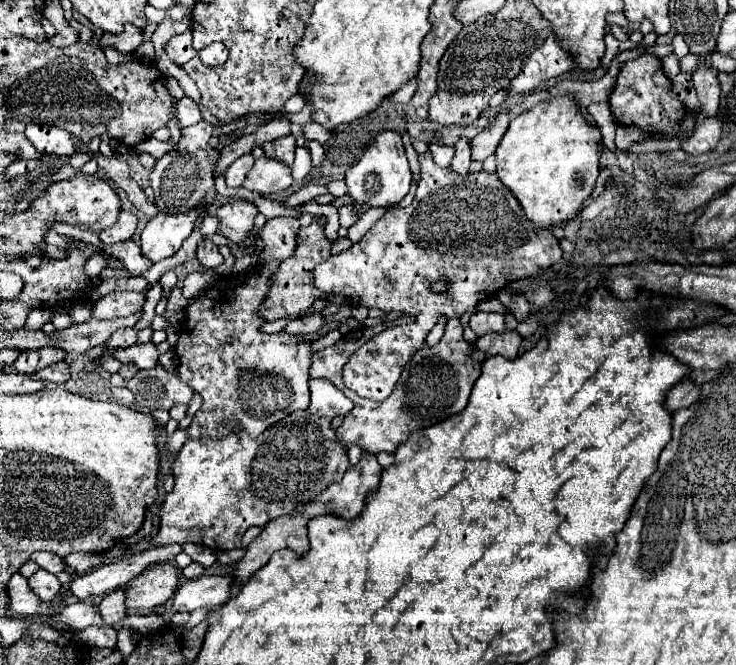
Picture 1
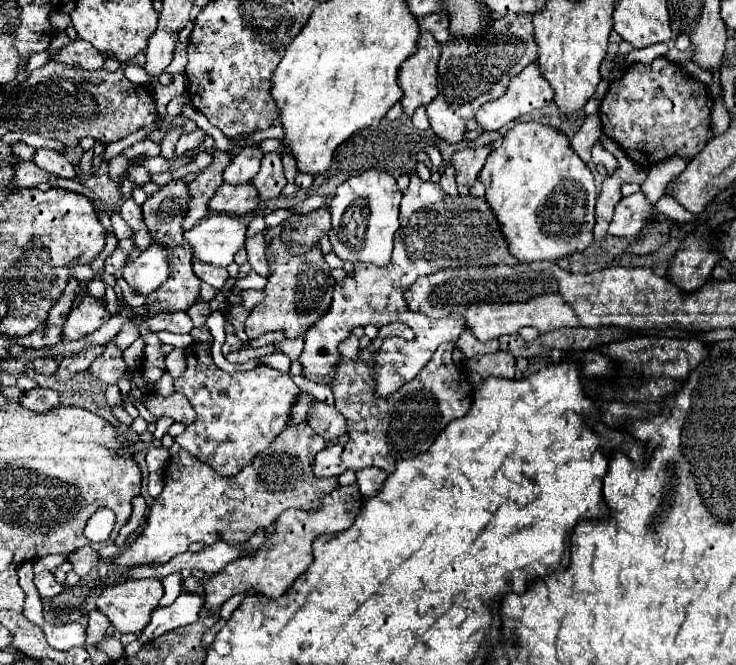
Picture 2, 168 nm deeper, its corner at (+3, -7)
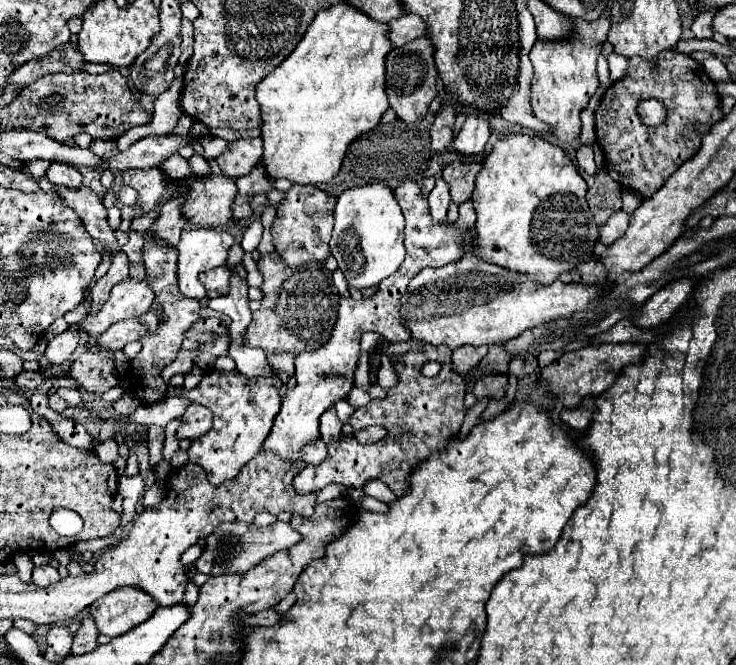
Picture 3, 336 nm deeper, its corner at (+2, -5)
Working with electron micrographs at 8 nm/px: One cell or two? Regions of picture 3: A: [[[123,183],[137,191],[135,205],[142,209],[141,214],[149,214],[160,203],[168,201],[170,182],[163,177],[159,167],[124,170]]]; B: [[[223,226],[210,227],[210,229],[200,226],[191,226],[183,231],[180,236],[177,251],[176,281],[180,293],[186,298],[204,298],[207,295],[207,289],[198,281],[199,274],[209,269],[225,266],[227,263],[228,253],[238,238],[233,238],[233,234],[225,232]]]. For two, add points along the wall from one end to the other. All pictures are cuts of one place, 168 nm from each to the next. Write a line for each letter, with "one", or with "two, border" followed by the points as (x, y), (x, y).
A: one
B: one

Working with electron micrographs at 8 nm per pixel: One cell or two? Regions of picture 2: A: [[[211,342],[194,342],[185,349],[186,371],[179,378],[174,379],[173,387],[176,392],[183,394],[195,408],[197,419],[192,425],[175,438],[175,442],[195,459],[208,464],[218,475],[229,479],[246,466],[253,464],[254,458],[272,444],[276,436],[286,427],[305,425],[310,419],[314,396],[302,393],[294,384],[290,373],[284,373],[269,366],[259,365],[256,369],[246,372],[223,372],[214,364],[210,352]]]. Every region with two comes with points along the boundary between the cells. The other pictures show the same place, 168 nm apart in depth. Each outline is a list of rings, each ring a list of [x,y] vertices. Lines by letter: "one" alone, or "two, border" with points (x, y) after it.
A: two, border (301, 391), (294, 398), (290, 406), (289, 413), (286, 416), (287, 426)

